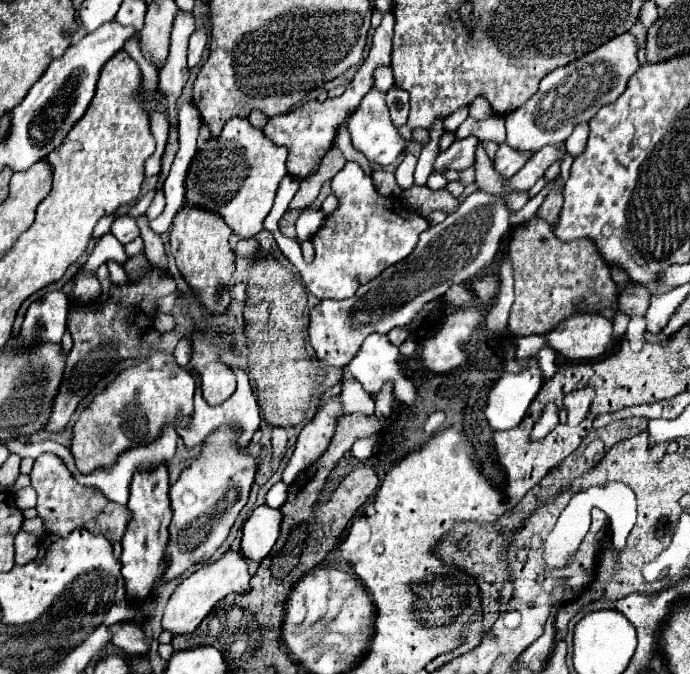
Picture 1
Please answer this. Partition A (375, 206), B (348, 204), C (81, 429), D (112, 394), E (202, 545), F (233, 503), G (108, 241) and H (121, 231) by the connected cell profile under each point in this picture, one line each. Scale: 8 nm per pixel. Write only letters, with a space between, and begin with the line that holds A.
A B
C D
E F
G
H

